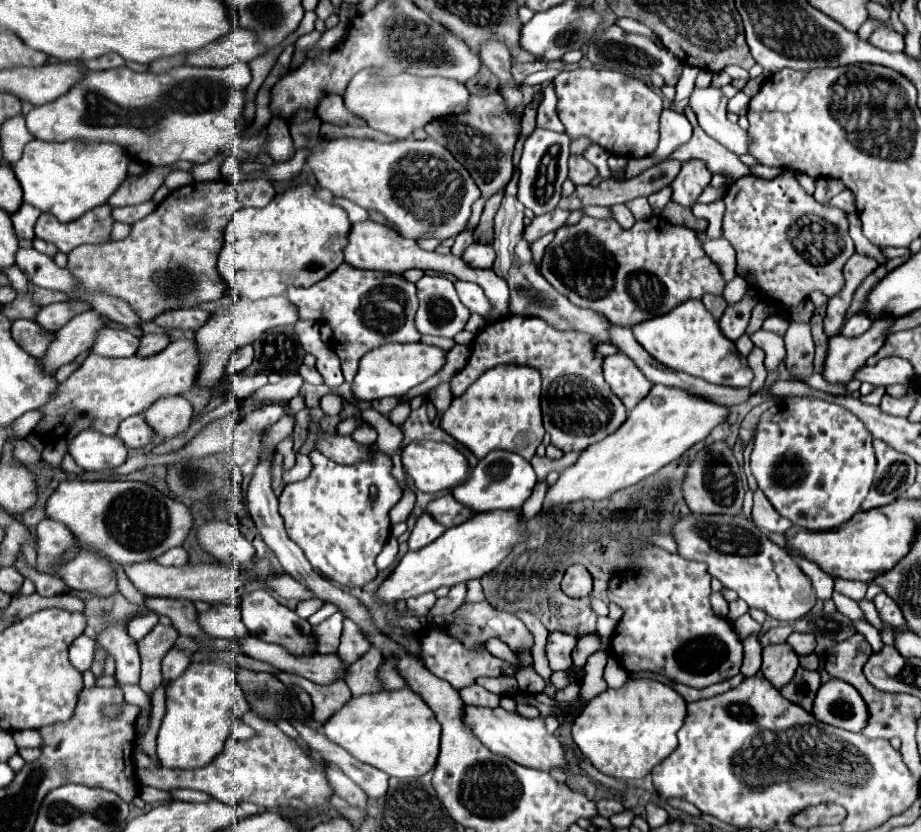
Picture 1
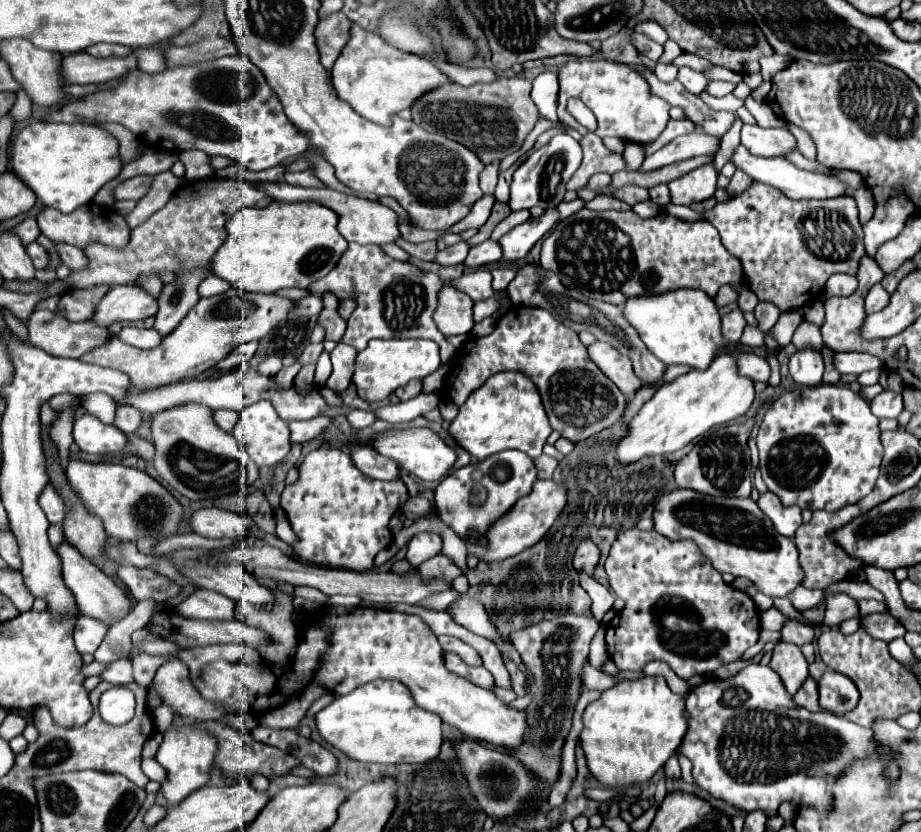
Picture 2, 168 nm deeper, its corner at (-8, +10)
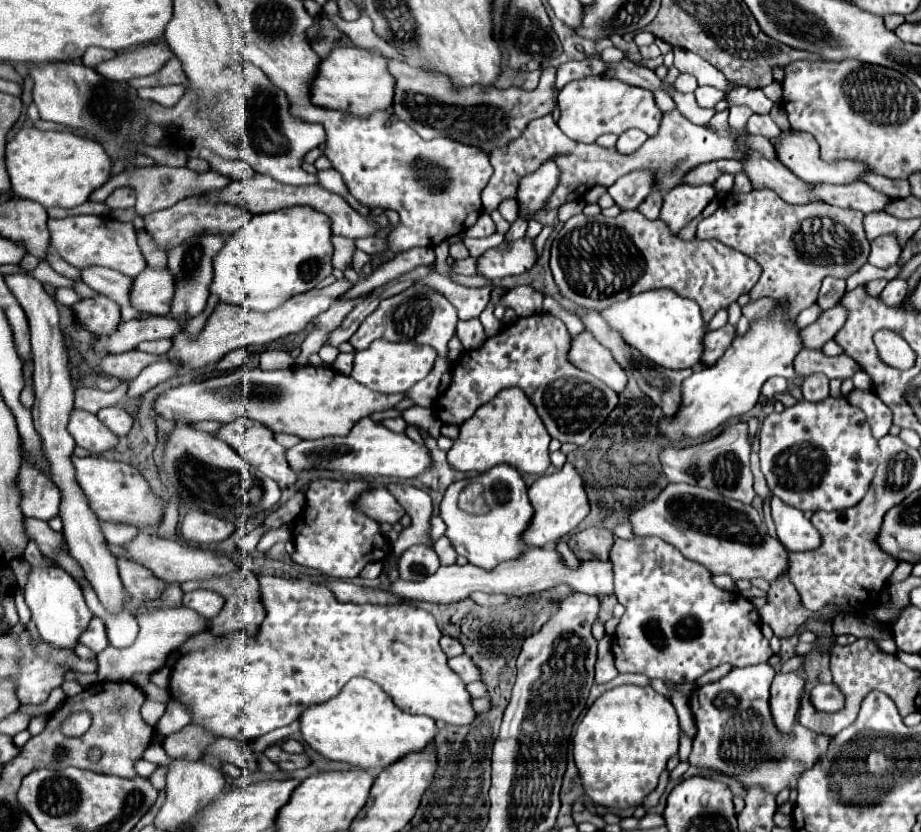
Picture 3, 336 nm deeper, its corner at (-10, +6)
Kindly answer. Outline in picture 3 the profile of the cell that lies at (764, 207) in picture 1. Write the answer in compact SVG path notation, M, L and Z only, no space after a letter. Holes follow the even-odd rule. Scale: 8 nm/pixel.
M764 188L764 190L752 190L748 194L730 192L712 216L700 220L696 236L716 238L722 244L756 260L762 268L762 276L756 282L756 286L750 290L750 302L756 302L764 296L772 296L782 304L782 308L786 308L790 318L796 318L804 308L816 304L820 284L826 276L846 280L848 276L852 276L866 264L870 242L864 234L862 218L864 214L858 210L844 210L844 208L830 206L824 202L788 204L774 190Z

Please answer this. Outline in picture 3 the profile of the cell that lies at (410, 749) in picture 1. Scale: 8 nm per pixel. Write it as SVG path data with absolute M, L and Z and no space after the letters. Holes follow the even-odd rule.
M352 678L338 696L324 704L310 706L310 710L300 716L300 726L304 742L316 752L362 770L380 770L406 754L420 752L430 746L438 734L436 720L400 710L378 684L366 678Z

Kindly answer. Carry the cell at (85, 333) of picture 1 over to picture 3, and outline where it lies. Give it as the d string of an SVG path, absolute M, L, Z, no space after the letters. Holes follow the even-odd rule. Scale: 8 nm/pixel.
M146 266L146 270L134 278L130 304L146 316L166 316L166 312L170 312L172 294L174 280L170 280L170 270L154 270Z

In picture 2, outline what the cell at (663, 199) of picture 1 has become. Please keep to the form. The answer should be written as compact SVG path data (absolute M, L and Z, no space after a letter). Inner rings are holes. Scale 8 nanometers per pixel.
M658 184L658 186L650 188L648 194L650 194L650 200L654 204L658 204L658 206L666 206L670 202L670 192L668 192L668 186L666 184Z

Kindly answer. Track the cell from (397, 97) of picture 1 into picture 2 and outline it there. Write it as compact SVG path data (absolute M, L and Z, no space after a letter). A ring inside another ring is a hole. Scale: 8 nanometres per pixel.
M358 24L352 26L352 38L332 66L332 84L338 98L348 102L360 116L380 126L388 126L394 114L410 108L424 92L446 82L450 82L450 78L426 58L398 50Z

